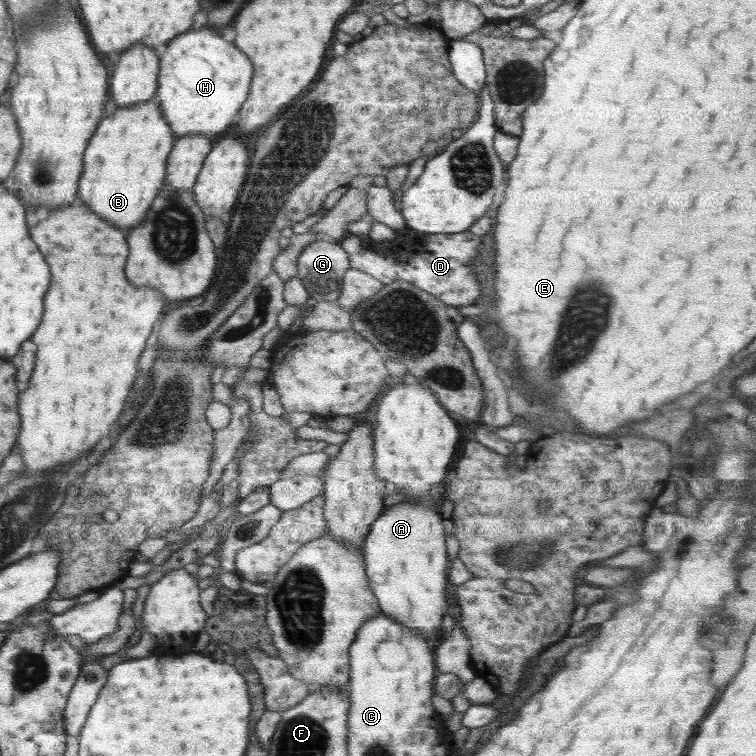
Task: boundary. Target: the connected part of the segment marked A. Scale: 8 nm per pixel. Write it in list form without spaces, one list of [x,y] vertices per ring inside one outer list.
[[[423,499],[419,502],[402,502],[388,508],[375,522],[372,522],[362,550],[366,562],[367,580],[382,612],[390,620],[396,620],[398,624],[404,624],[406,628],[418,631],[418,636],[422,636],[435,647],[442,639],[440,631],[442,618],[448,610],[446,586],[449,584],[451,561],[448,559],[444,543],[442,516],[433,510],[433,503],[432,499]]]

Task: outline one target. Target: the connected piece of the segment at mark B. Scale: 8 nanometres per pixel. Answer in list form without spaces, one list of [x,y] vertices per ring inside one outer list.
[[[154,99],[117,108],[114,114],[100,120],[86,145],[78,201],[116,228],[134,228],[165,184],[167,160],[175,140]]]

